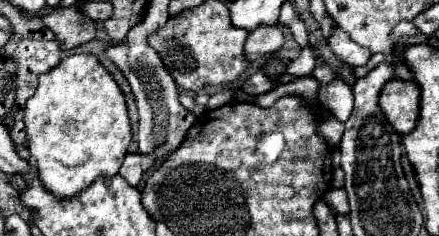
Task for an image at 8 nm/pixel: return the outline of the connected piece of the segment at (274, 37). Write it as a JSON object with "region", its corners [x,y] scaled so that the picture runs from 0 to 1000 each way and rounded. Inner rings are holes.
{"region":[[[595,114],[567,140],[554,225],[563,258],[581,258],[599,233],[617,233],[645,191],[645,140],[640,114]]]}

